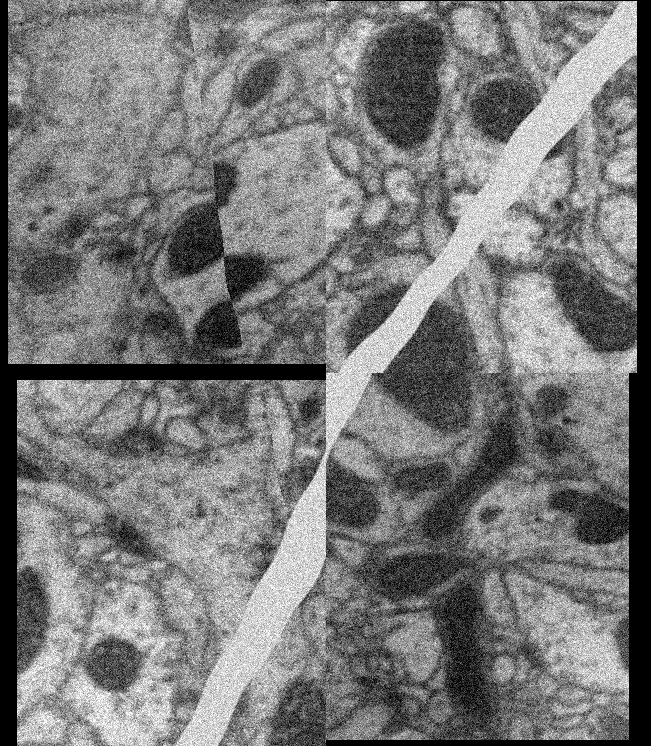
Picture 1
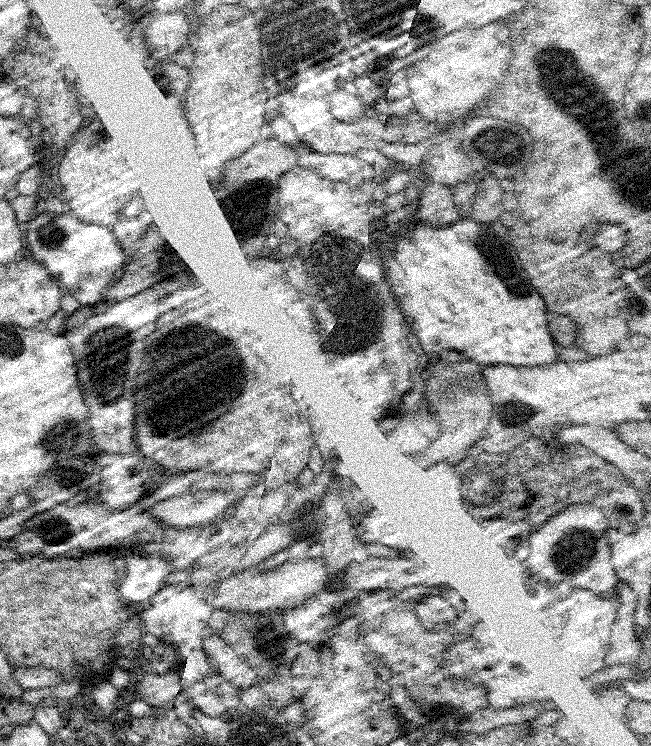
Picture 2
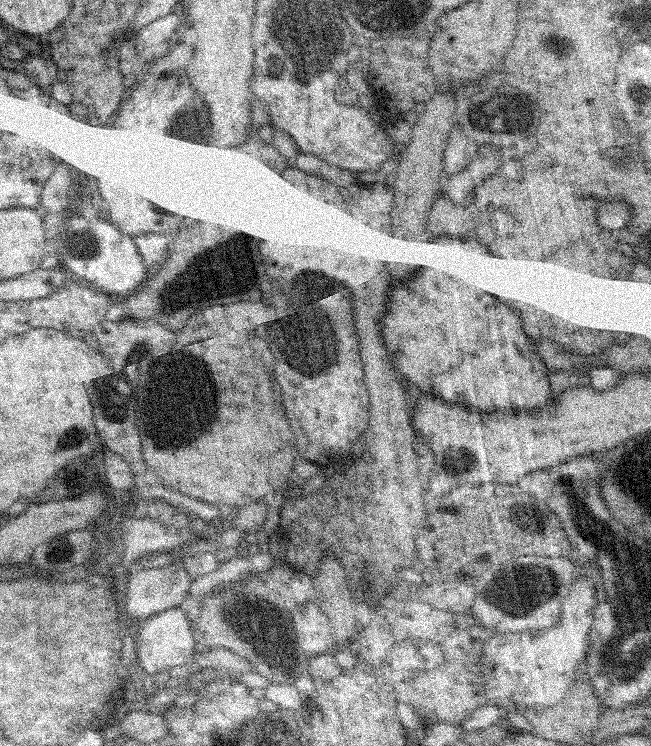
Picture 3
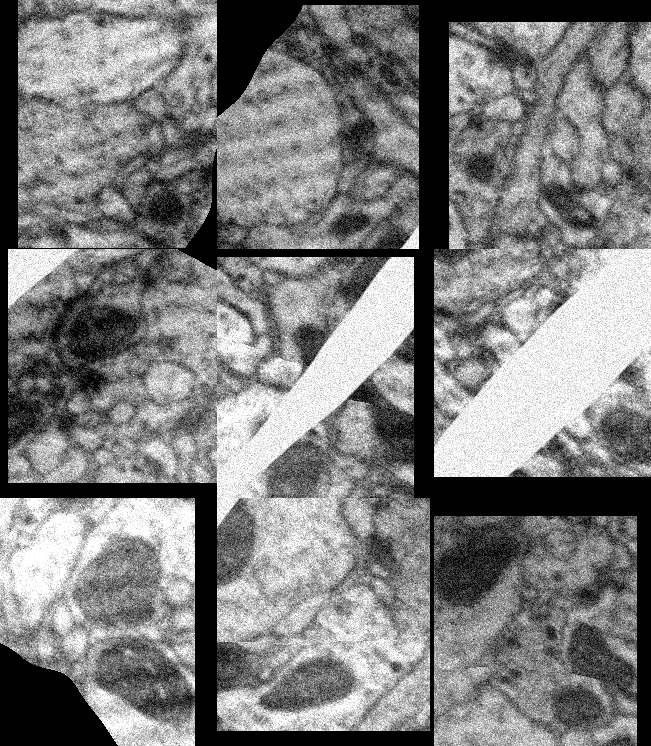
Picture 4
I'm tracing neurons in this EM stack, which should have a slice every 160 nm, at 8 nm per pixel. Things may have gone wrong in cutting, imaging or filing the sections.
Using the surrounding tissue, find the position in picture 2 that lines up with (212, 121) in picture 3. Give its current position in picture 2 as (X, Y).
(215, 133)

